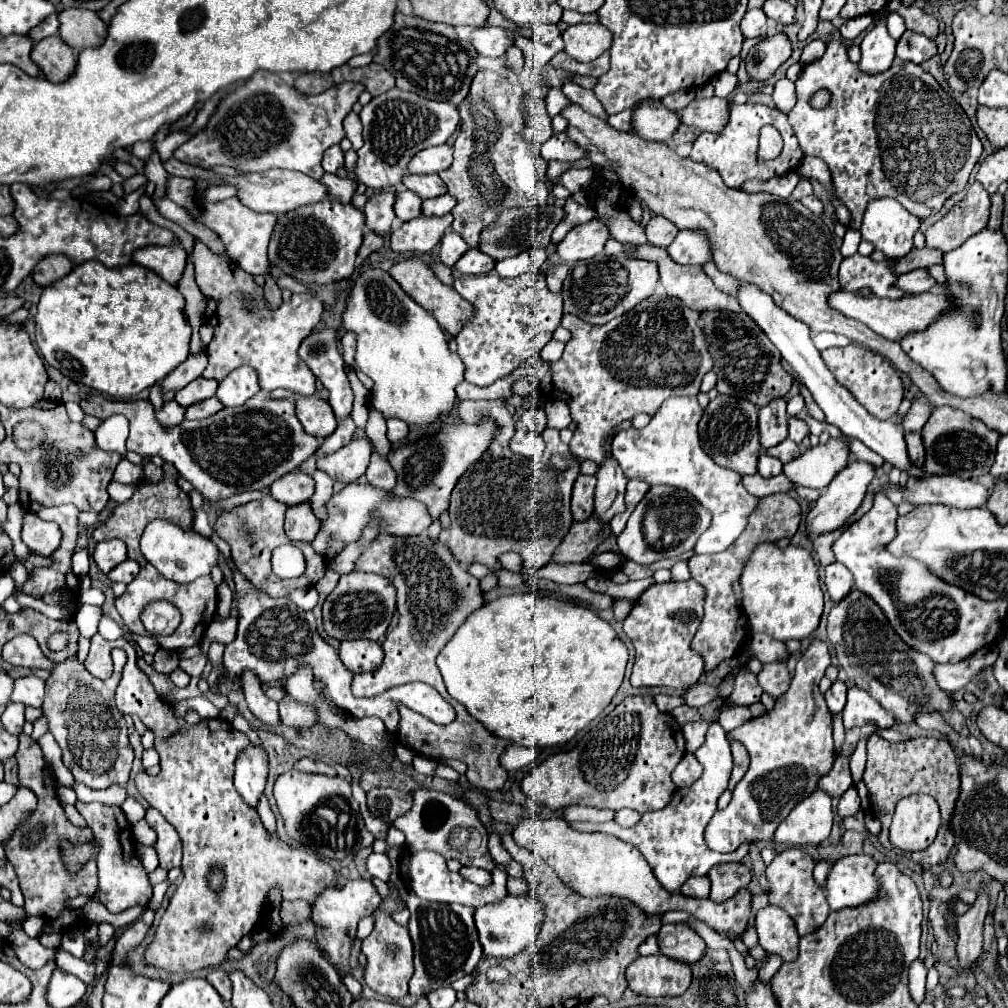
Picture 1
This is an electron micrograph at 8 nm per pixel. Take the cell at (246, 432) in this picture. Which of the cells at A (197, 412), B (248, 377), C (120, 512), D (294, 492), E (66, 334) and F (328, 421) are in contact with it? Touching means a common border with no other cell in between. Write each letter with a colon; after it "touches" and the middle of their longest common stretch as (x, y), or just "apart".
A: touches (206, 416)
B: touches (244, 402)
C: touches (173, 466)
D: touches (281, 476)
E: touches (110, 397)
F: touches (302, 426)

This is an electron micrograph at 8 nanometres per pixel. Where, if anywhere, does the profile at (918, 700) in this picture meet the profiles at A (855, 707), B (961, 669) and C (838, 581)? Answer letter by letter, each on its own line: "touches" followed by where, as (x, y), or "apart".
A: touches (878, 701)
B: touches (936, 682)
C: touches (845, 597)

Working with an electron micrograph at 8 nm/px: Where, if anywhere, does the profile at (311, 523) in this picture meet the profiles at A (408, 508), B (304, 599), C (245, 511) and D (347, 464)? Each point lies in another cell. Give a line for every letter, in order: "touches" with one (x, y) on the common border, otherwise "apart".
A: touches (317, 532)
B: apart
C: touches (287, 535)
D: apart

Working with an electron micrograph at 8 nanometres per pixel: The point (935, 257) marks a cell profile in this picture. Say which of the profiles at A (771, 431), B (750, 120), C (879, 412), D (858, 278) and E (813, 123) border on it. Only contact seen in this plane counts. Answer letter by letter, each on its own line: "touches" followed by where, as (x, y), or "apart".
A: apart
B: apart
C: apart
D: touches (894, 268)
E: apart

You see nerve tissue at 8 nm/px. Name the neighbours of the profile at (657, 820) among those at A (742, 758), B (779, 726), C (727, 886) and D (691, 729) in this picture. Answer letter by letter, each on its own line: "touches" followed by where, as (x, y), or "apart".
A: touches (732, 764)
B: touches (716, 850)
C: touches (721, 862)
D: touches (704, 738)

